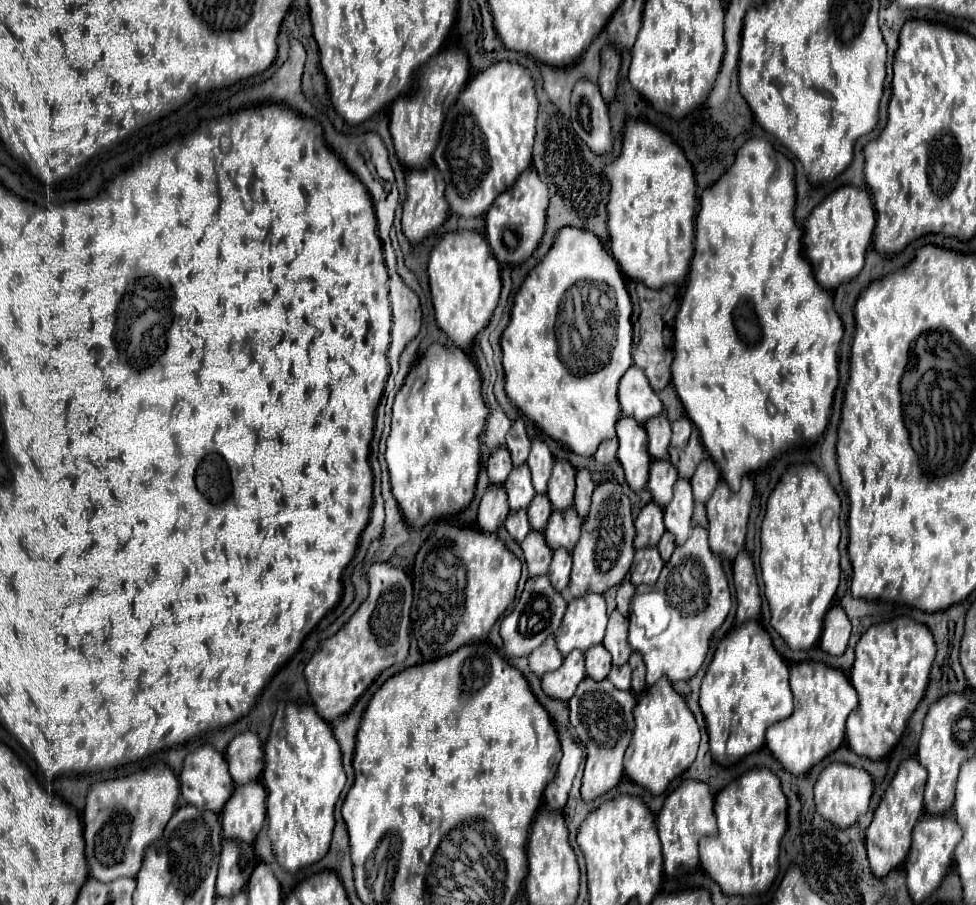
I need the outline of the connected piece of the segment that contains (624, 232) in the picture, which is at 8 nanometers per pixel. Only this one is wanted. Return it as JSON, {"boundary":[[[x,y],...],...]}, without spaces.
{"boundary":[[[629,121],[623,133],[621,155],[605,167],[605,173],[611,181],[611,193],[607,203],[607,229],[611,235],[611,253],[619,263],[621,271],[641,281],[647,287],[661,285],[681,285],[689,275],[689,263],[693,259],[693,239],[695,239],[695,207],[697,193],[693,181],[693,167],[679,145],[671,141],[669,135],[659,131],[651,123]]]}

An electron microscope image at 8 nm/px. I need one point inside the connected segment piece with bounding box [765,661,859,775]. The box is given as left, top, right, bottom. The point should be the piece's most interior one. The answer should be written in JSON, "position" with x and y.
{"position":[824,697]}

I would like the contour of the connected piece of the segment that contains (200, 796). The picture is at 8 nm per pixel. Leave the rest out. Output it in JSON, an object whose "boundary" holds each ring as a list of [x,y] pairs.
{"boundary":[[[201,745],[193,753],[185,757],[185,765],[181,771],[181,791],[187,803],[195,805],[197,809],[209,809],[219,813],[223,805],[229,801],[233,793],[233,779],[229,777],[229,769],[225,765],[225,757],[211,745]]]}

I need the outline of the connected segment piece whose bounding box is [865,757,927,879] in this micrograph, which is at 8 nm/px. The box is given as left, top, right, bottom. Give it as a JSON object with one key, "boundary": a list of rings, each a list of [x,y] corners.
{"boundary":[[[915,757],[905,759],[899,765],[891,785],[887,787],[887,791],[885,791],[885,795],[883,795],[875,815],[873,815],[871,825],[867,827],[865,843],[867,843],[867,853],[869,853],[869,865],[871,865],[871,873],[877,879],[881,879],[889,871],[901,867],[905,857],[907,857],[907,851],[909,851],[909,845],[911,845],[913,827],[915,827],[915,823],[919,821],[919,817],[923,813],[925,781],[927,781],[925,767]]]}

